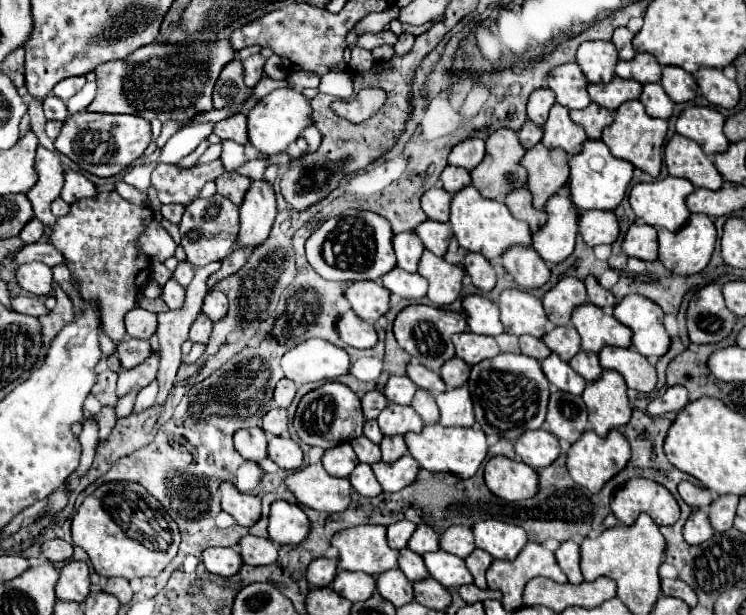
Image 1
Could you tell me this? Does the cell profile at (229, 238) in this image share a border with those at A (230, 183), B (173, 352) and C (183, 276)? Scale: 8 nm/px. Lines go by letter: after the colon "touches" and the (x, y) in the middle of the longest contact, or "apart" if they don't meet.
A: touches (227, 198)
B: touches (208, 264)
C: touches (191, 262)

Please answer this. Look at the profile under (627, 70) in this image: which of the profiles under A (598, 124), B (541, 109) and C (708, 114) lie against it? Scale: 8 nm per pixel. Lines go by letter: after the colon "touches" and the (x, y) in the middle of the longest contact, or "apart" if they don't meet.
A: apart
B: apart
C: apart

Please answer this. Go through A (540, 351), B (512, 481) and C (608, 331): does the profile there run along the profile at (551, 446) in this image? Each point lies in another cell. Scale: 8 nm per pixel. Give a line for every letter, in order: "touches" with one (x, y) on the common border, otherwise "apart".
A: apart
B: touches (527, 463)
C: apart

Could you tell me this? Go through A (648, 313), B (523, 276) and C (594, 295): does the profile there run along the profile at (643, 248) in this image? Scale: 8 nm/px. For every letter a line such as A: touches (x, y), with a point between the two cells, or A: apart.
A: apart
B: apart
C: apart

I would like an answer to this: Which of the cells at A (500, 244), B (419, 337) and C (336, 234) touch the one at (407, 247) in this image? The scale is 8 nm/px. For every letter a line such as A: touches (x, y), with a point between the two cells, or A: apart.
A: apart
B: apart
C: touches (394, 250)

